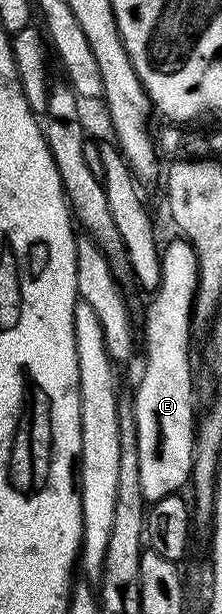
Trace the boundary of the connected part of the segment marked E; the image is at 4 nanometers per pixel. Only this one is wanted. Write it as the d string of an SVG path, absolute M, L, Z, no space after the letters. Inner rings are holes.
M175 238L163 245L160 253L161 280L151 293L152 301L144 312L144 332L142 328L142 352L144 348L144 373L140 376L140 385L136 388L132 409L136 415L138 434L138 479L142 482L142 494L145 501L175 496L180 487L192 479L192 448L196 445L198 431L198 412L196 416L196 396L192 393L192 307L198 286L198 258L183 238Z

